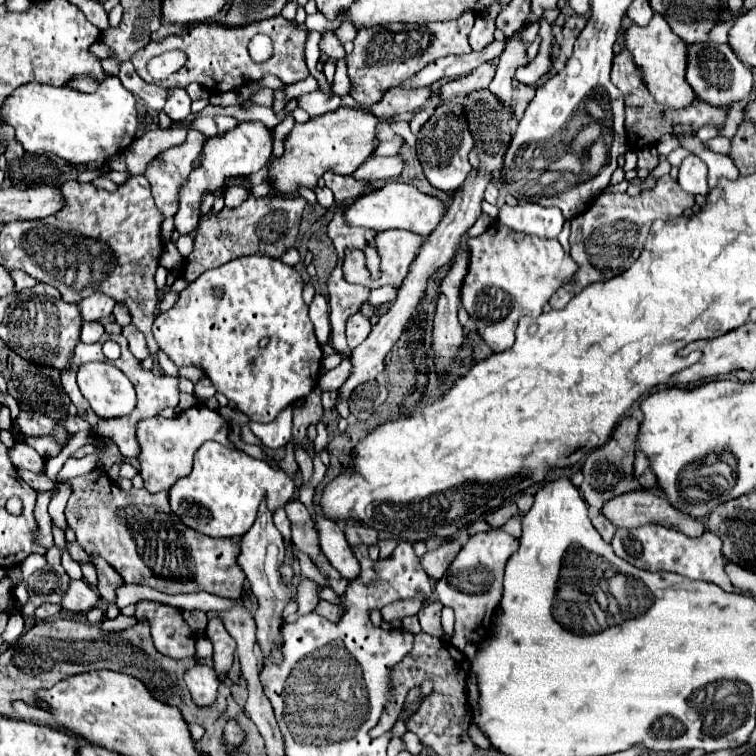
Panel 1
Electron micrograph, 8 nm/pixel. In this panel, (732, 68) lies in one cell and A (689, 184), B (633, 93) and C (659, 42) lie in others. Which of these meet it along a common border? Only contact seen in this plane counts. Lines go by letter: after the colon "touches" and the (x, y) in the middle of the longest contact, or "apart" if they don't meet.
A: apart
B: touches (709, 104)
C: touches (685, 73)

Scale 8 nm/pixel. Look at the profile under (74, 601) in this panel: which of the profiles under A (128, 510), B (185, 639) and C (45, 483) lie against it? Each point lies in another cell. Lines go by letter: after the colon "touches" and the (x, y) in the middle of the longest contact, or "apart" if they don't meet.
A: apart
B: apart
C: apart

